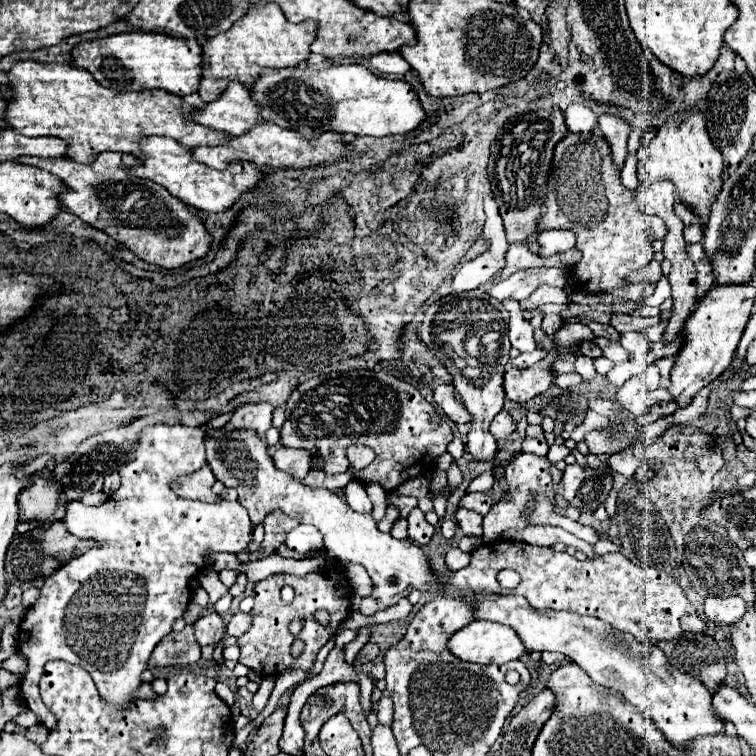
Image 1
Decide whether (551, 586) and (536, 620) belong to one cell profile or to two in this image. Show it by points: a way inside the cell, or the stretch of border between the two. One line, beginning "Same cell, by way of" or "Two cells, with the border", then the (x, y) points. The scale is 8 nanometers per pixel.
Two cells, with the border (489, 593), (524, 596), (529, 601), (529, 604), (537, 610), (566, 610), (583, 616), (597, 618)

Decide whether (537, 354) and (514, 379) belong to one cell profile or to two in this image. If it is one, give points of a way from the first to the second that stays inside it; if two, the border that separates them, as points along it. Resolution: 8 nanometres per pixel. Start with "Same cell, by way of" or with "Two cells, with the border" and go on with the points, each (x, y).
Two cells, with the border (506, 372), (511, 370), (511, 368), (530, 368), (531, 366), (537, 364), (537, 362), (543, 360), (543, 358), (546, 358), (547, 354), (549, 354)

